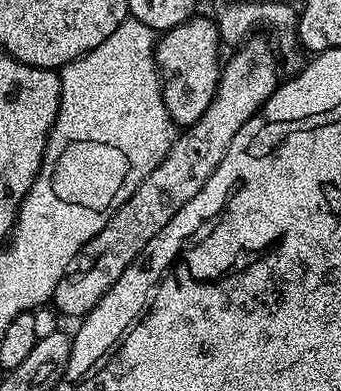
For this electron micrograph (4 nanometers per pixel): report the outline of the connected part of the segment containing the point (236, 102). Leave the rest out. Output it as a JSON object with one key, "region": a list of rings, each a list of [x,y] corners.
{"region":[[[242,45],[233,53],[230,60],[223,62],[218,77],[218,92],[212,97],[208,109],[204,109],[204,117],[190,127],[185,128],[175,138],[172,149],[168,149],[168,157],[140,181],[136,193],[88,241],[78,250],[78,255],[72,257],[72,265],[60,277],[60,285],[56,285],[56,293],[52,300],[62,315],[71,315],[74,321],[81,320],[93,307],[120,281],[120,273],[140,257],[144,245],[204,189],[204,181],[216,173],[216,165],[224,161],[224,153],[228,153],[228,145],[232,145],[232,137],[240,133],[240,129],[255,113],[270,99],[270,94],[280,86],[278,79],[278,65],[280,59],[273,51],[261,51],[258,47]]]}

